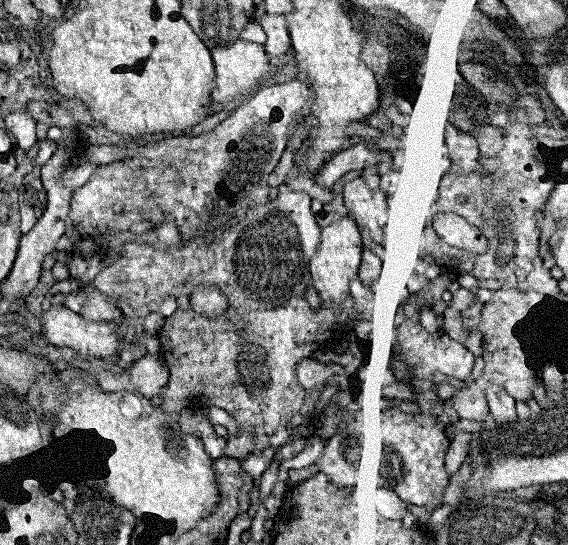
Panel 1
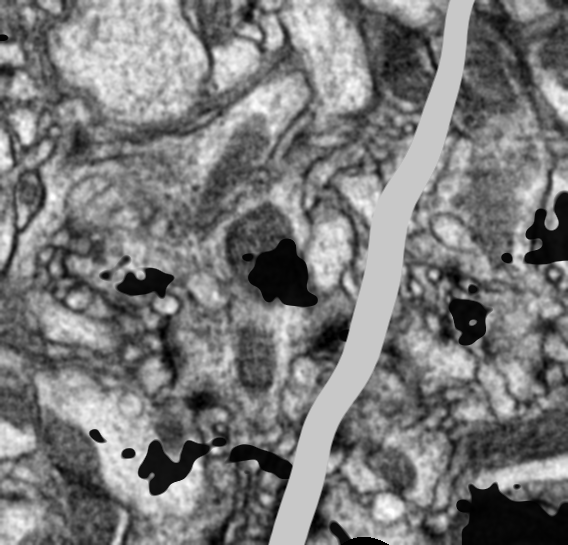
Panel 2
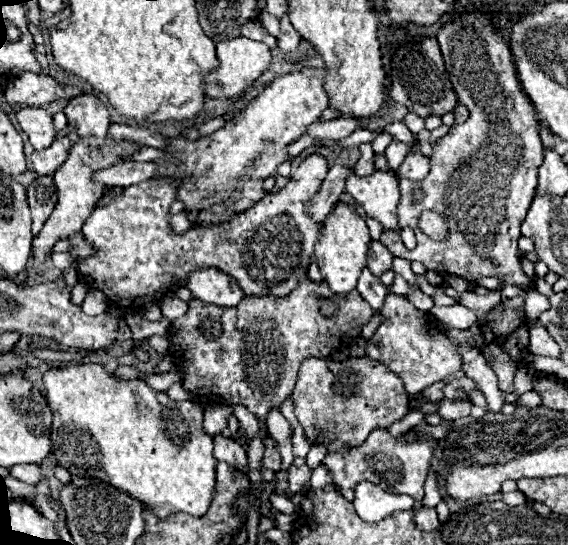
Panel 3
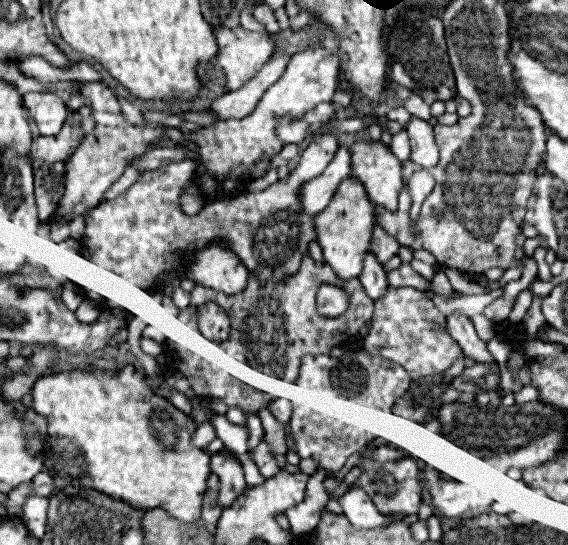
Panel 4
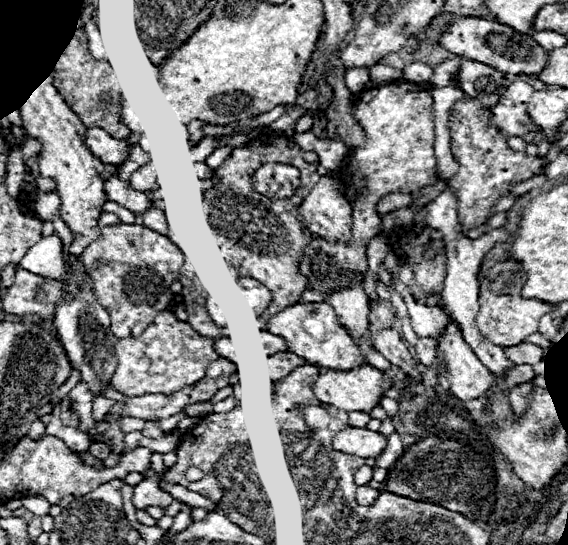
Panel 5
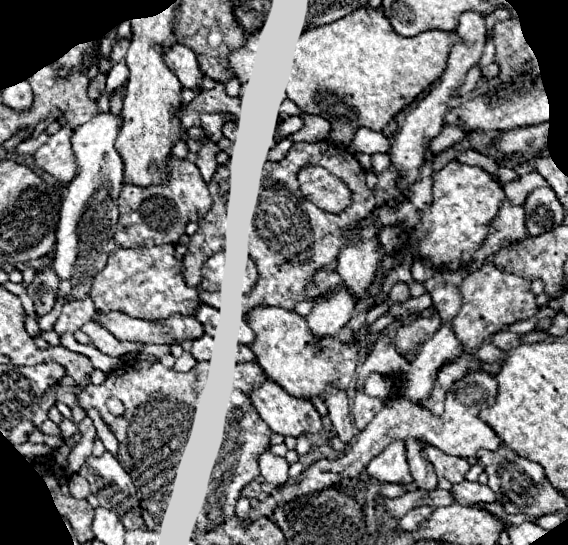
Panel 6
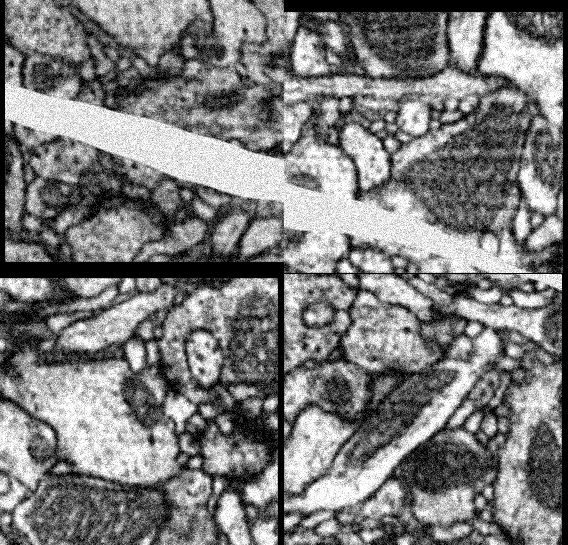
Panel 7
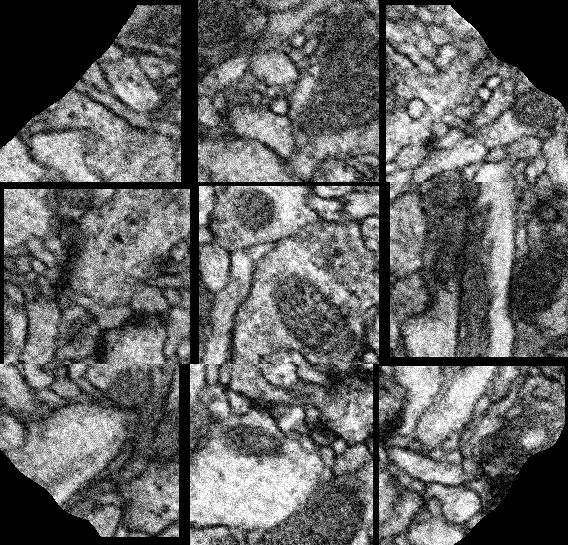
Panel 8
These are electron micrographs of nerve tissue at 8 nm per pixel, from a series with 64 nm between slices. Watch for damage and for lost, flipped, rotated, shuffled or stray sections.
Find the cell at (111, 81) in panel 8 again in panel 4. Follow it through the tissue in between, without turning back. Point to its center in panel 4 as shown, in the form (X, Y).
(234, 152)

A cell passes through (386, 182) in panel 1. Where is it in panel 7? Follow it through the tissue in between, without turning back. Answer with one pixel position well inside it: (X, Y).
(413, 119)

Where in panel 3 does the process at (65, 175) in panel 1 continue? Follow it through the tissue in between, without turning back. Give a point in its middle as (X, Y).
(128, 173)

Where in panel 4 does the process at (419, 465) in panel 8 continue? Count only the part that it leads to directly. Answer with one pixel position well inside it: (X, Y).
(233, 483)

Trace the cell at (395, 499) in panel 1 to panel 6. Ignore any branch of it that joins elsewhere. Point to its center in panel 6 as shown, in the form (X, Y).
(87, 220)

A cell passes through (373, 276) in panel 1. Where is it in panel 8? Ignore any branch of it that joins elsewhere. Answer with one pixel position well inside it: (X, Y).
(334, 175)

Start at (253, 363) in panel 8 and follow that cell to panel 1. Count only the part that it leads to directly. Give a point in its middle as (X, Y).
(251, 373)

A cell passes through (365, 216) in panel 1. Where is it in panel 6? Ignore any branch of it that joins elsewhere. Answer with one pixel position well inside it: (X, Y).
(282, 414)

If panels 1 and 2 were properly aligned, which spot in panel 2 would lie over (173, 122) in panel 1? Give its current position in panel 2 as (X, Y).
(168, 119)

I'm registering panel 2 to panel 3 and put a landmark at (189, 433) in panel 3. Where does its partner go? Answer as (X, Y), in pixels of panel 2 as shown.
(180, 430)

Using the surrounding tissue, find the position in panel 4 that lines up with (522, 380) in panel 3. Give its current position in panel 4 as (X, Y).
(528, 369)

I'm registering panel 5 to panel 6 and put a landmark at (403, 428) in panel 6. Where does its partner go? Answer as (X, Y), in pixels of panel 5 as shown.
(468, 344)

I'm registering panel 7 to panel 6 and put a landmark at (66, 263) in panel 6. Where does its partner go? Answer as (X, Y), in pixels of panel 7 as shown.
(441, 401)

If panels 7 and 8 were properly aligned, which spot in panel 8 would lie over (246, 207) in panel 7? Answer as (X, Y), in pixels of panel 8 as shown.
(215, 246)

